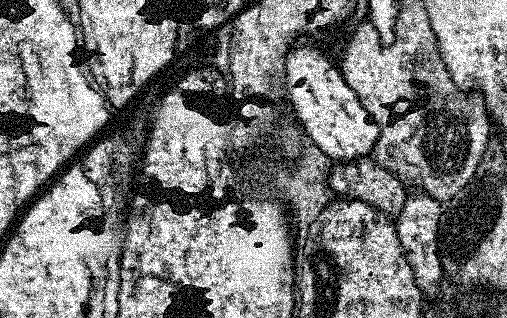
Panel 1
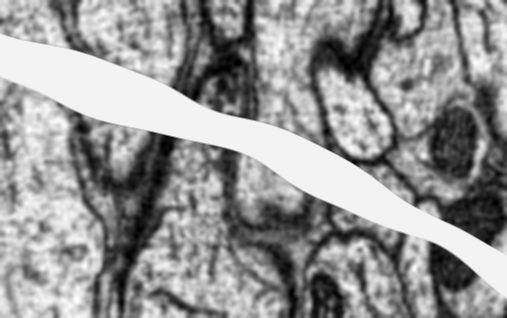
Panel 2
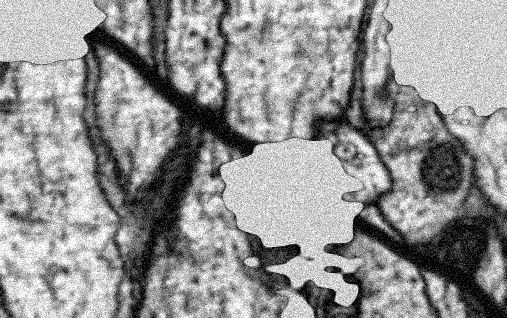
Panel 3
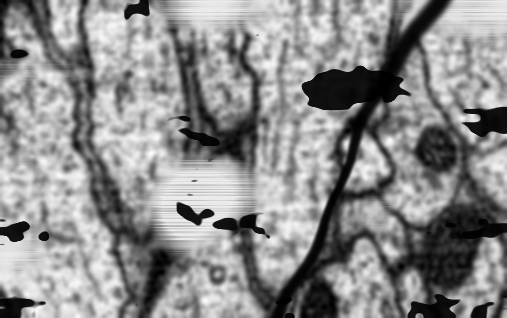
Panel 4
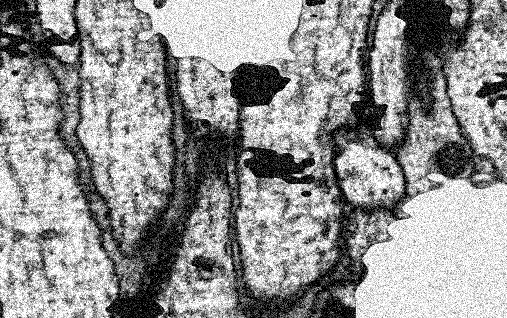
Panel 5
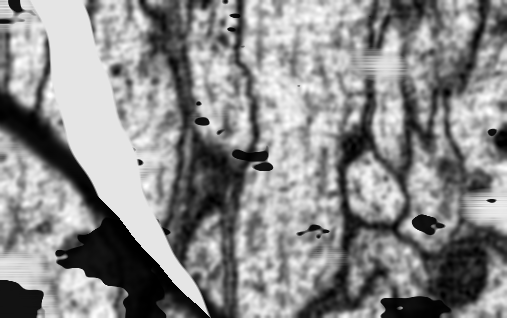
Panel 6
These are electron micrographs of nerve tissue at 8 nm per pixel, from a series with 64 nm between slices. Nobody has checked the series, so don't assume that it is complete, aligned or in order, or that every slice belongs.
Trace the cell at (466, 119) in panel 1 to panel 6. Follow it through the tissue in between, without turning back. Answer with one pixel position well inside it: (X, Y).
(432, 181)

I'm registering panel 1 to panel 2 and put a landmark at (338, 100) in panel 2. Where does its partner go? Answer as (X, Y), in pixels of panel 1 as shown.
(318, 103)

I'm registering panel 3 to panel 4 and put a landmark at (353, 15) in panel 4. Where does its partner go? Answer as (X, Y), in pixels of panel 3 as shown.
(325, 16)

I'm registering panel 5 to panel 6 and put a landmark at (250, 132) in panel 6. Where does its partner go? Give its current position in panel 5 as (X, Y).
(238, 133)

